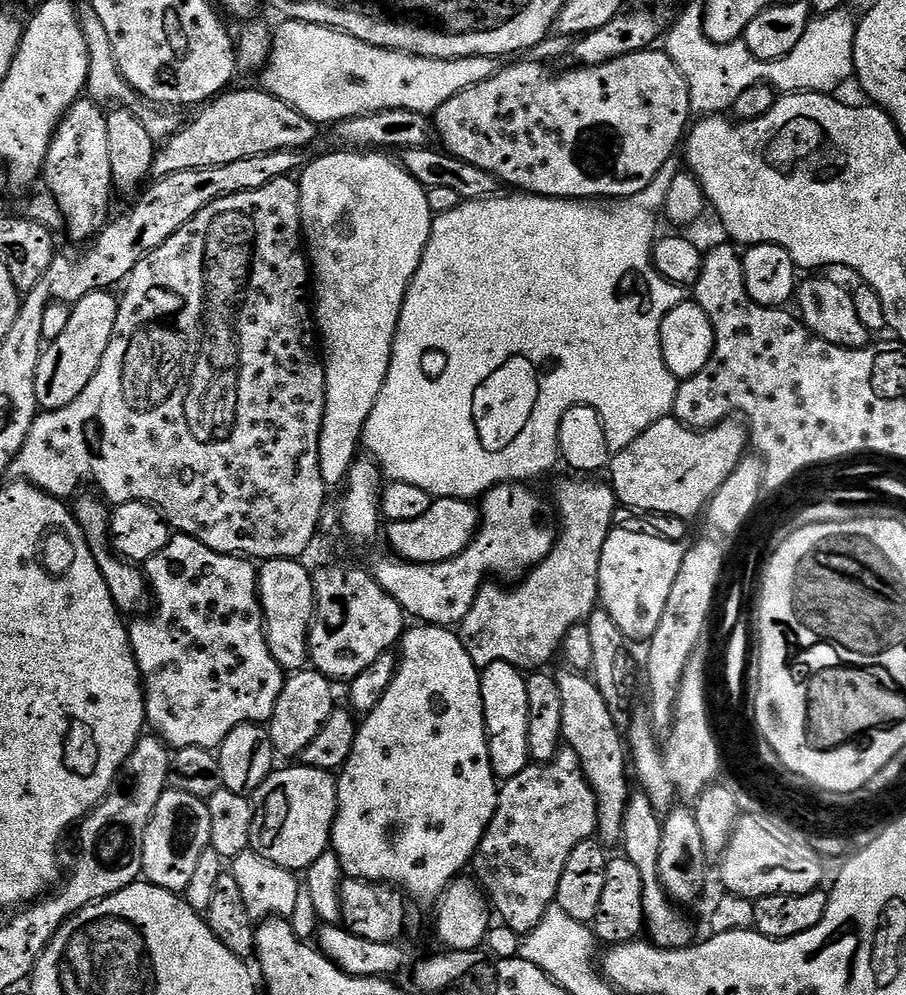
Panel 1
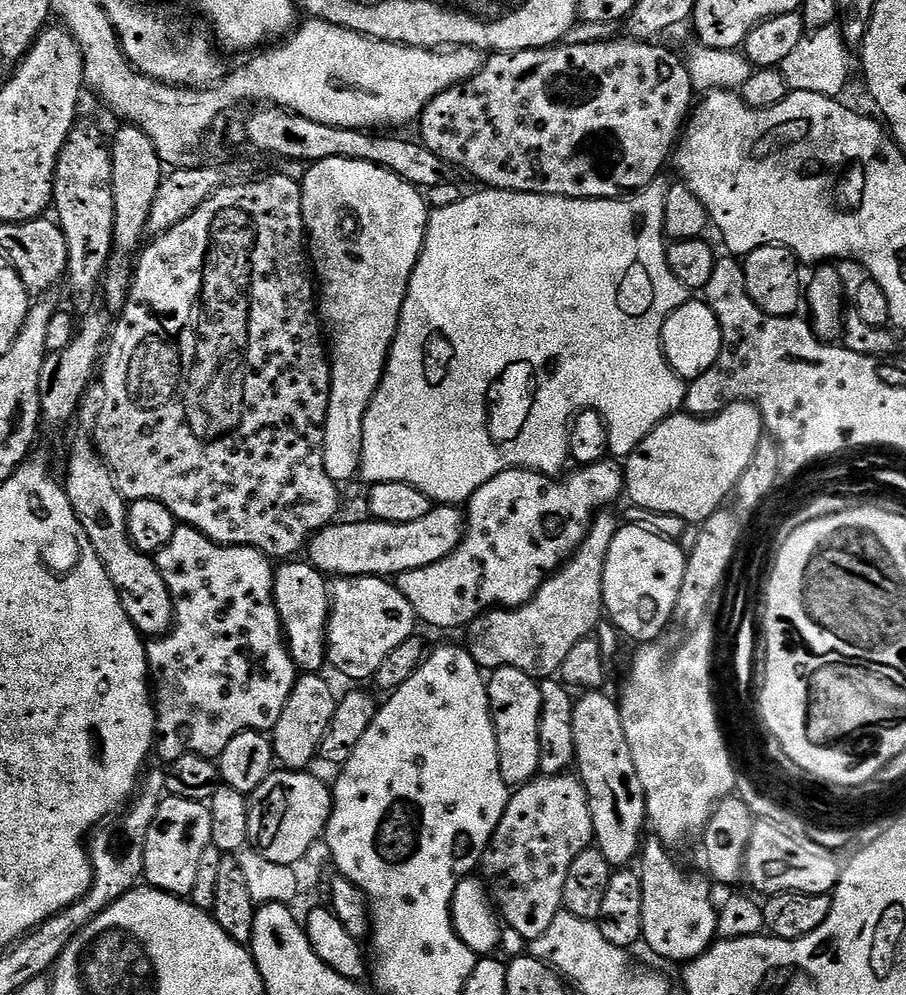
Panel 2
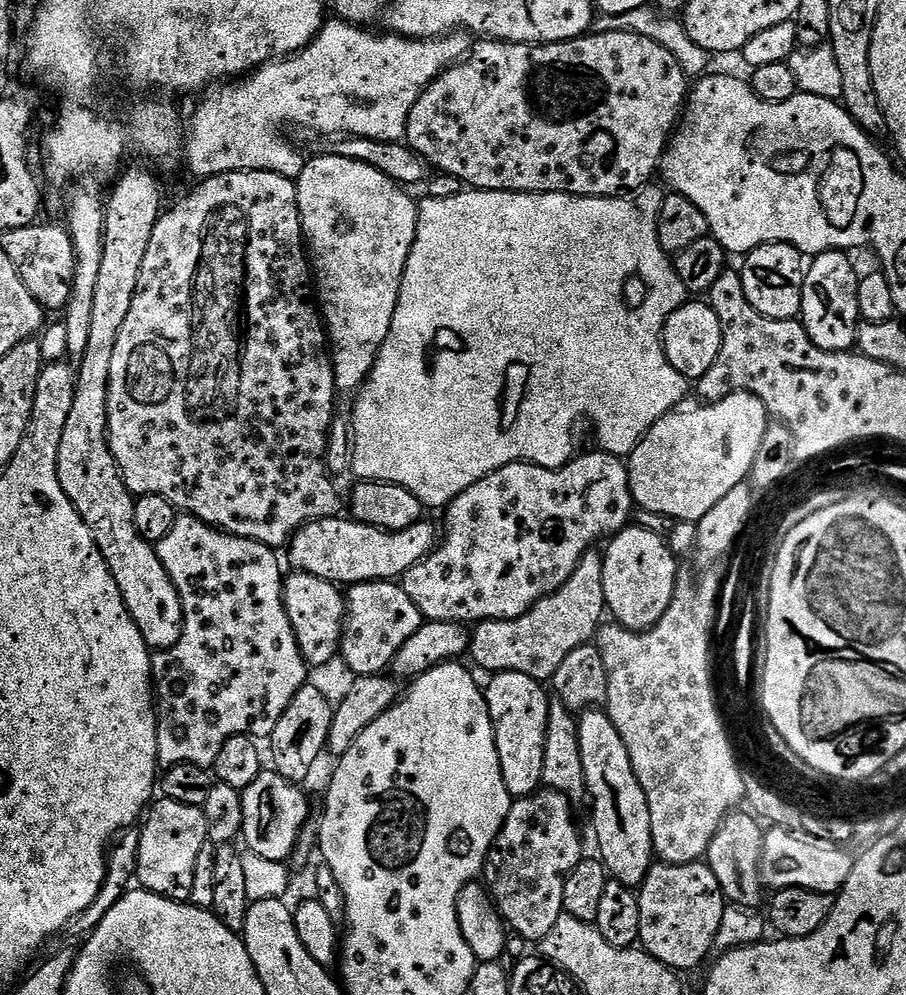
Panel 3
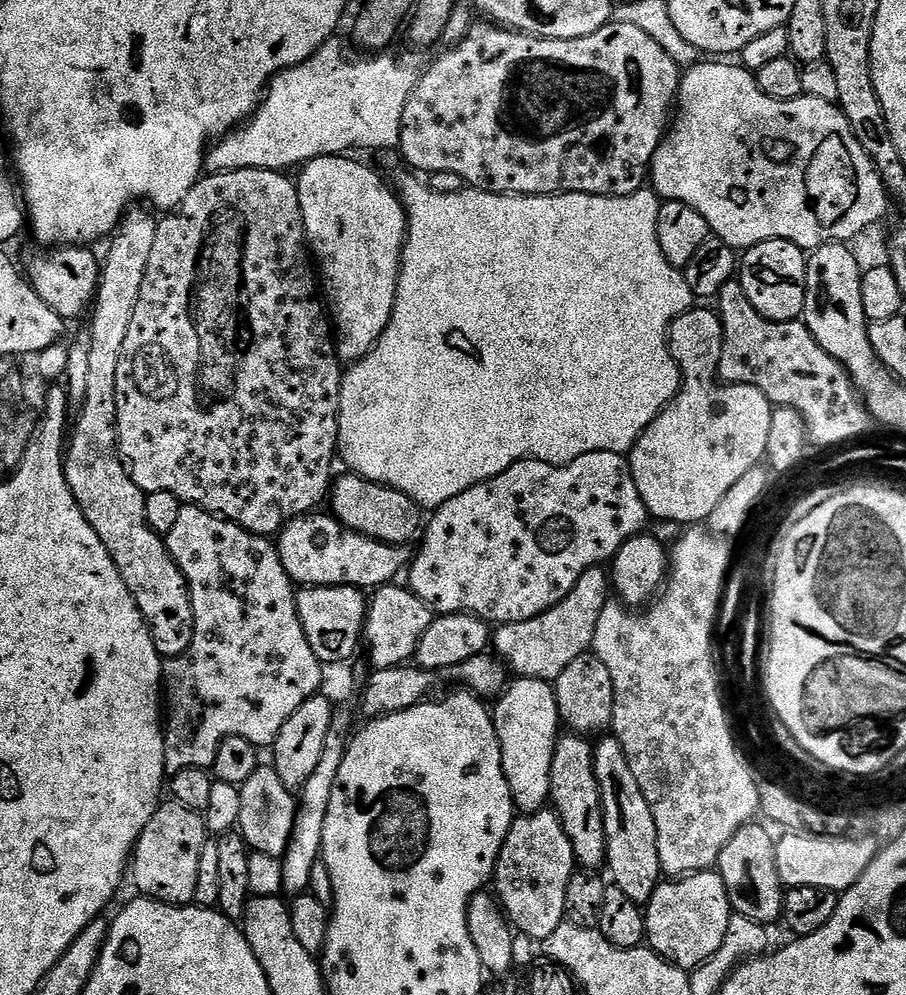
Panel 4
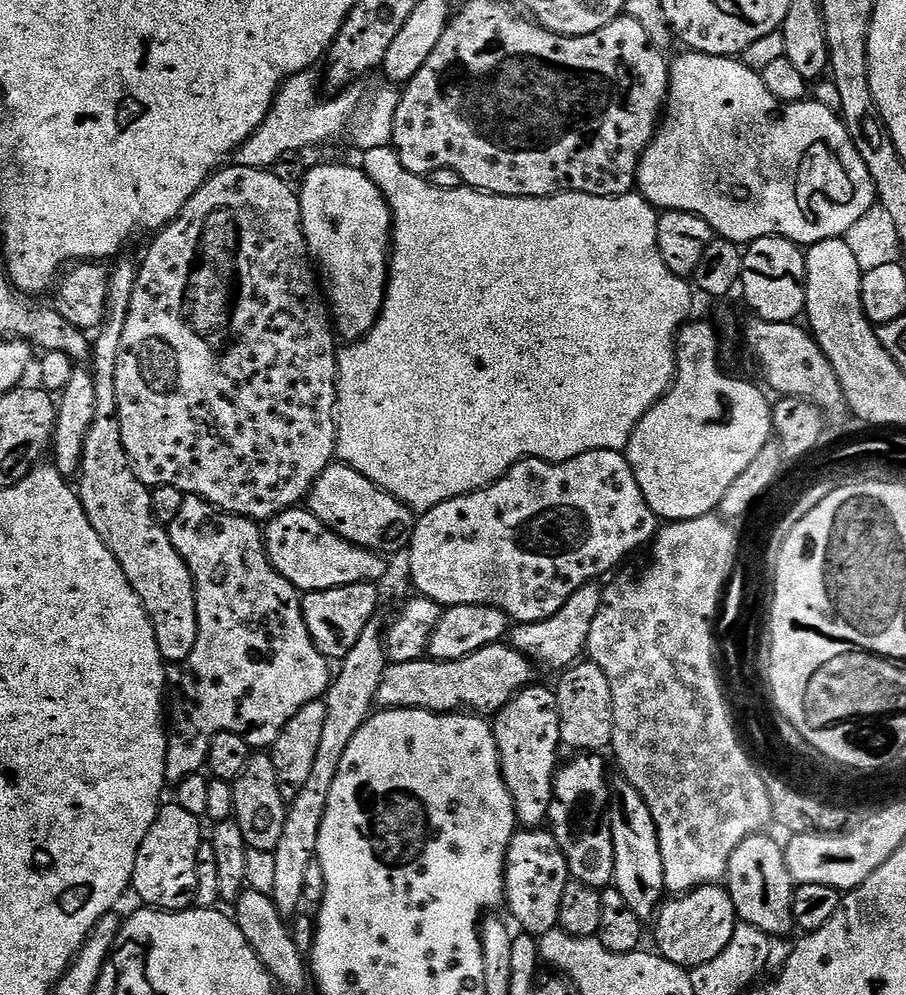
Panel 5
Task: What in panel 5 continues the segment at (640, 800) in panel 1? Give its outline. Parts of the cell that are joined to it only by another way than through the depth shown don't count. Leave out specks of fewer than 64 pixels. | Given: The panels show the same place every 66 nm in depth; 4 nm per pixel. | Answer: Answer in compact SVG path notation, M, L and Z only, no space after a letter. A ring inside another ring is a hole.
M704 884L693 892L673 895L660 905L654 917L656 924L655 951L679 968L691 970L712 962L722 954L734 935L738 923L736 907L727 887L720 884Z

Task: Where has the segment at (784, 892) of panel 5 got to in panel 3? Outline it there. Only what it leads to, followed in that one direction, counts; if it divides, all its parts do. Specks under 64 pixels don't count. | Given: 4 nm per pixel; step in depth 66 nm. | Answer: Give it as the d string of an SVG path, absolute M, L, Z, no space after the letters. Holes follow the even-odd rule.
M737 810L724 819L708 847L706 862L714 870L714 878L718 878L718 886L722 886L725 901L740 908L756 910L766 900L766 885L760 877L764 834L761 821L751 811Z

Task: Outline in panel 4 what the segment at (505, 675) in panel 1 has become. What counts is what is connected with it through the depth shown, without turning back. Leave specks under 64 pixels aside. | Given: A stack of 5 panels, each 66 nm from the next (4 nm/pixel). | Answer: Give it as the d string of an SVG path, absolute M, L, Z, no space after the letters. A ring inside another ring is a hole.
M522 676L505 687L495 704L491 709L492 721L498 734L502 770L510 786L515 811L520 814L541 812L549 807L552 798L550 762L554 762L556 739L562 735L556 689L547 680Z

